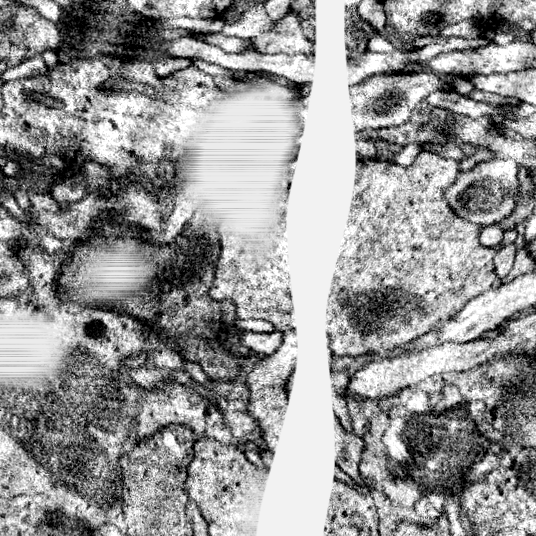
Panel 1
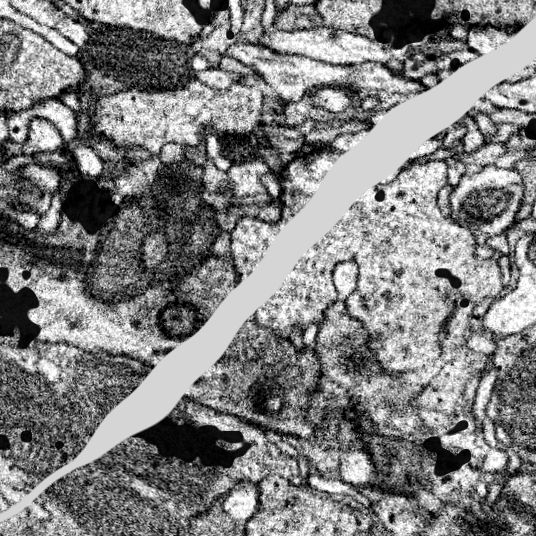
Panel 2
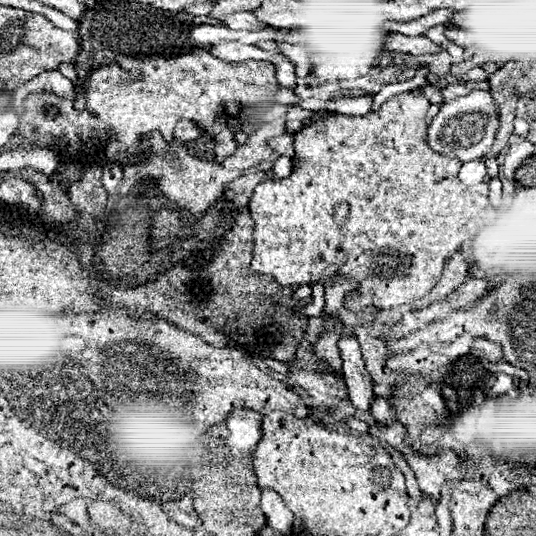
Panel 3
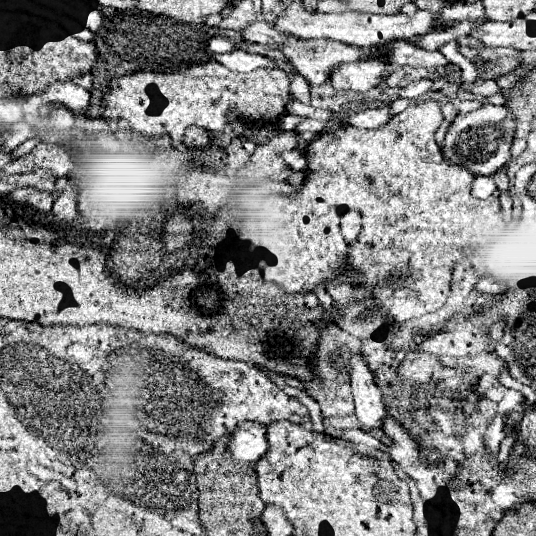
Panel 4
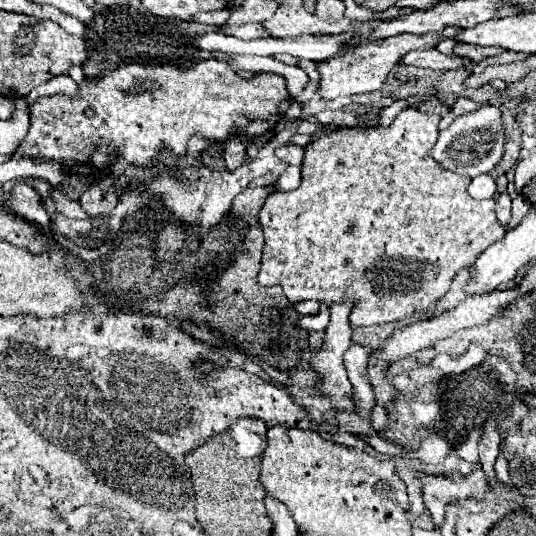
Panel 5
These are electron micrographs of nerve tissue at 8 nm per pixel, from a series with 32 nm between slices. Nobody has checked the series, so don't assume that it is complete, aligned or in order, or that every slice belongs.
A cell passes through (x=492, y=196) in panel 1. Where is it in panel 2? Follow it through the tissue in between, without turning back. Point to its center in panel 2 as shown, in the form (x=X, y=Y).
(x=490, y=202)

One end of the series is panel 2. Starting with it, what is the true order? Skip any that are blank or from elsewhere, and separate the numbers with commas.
2, 4, 3, 5, 1

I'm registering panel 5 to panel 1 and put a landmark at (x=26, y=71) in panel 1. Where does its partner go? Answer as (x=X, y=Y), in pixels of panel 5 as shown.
(x=52, y=86)

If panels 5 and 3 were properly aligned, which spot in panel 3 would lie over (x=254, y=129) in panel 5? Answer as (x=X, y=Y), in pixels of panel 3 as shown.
(x=243, y=118)

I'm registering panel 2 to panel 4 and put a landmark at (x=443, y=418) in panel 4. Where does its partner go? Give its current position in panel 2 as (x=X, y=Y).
(x=425, y=474)

